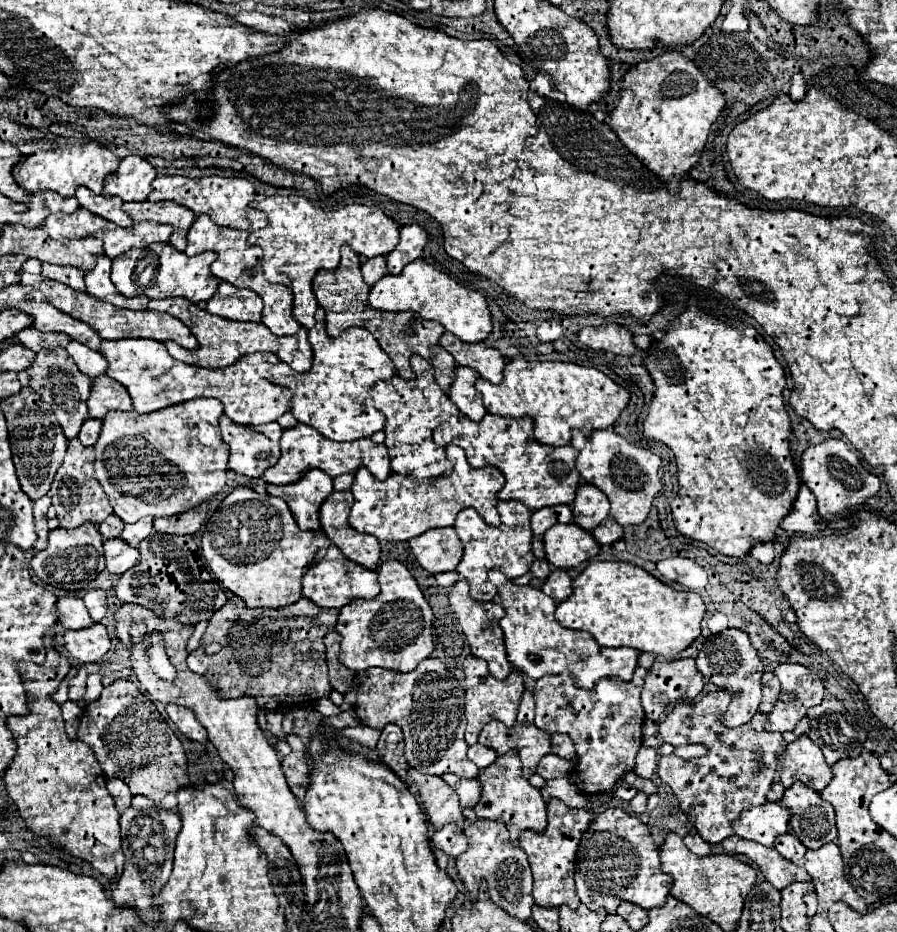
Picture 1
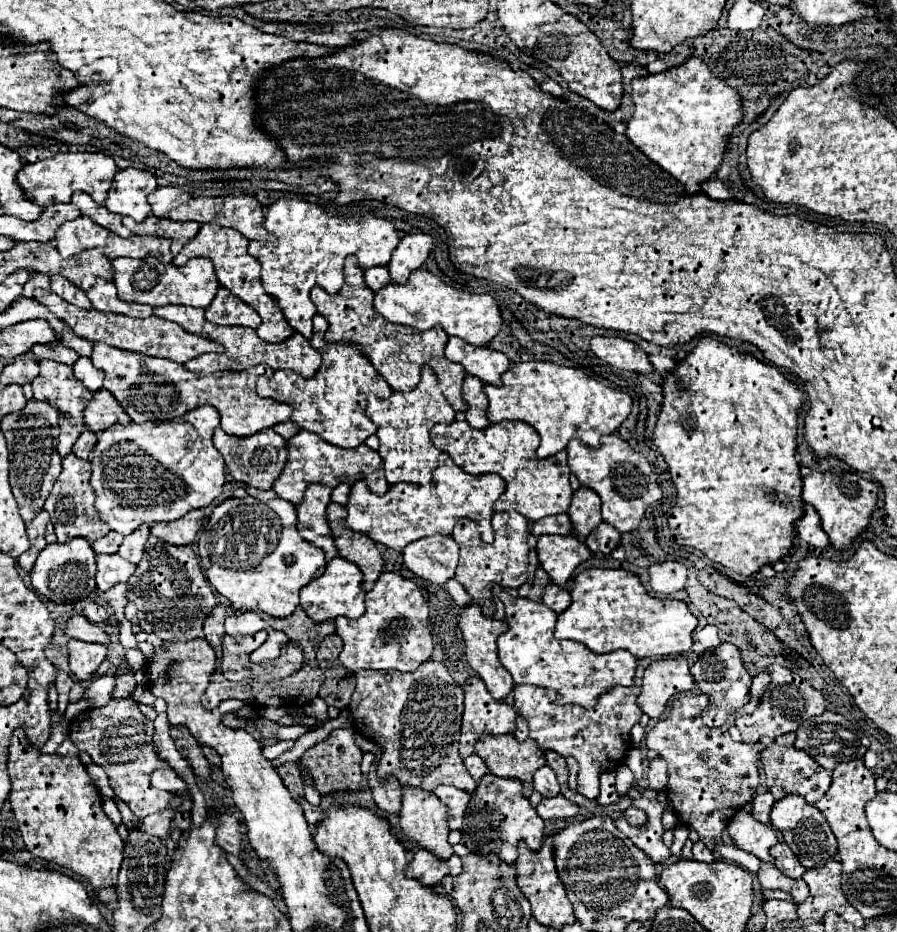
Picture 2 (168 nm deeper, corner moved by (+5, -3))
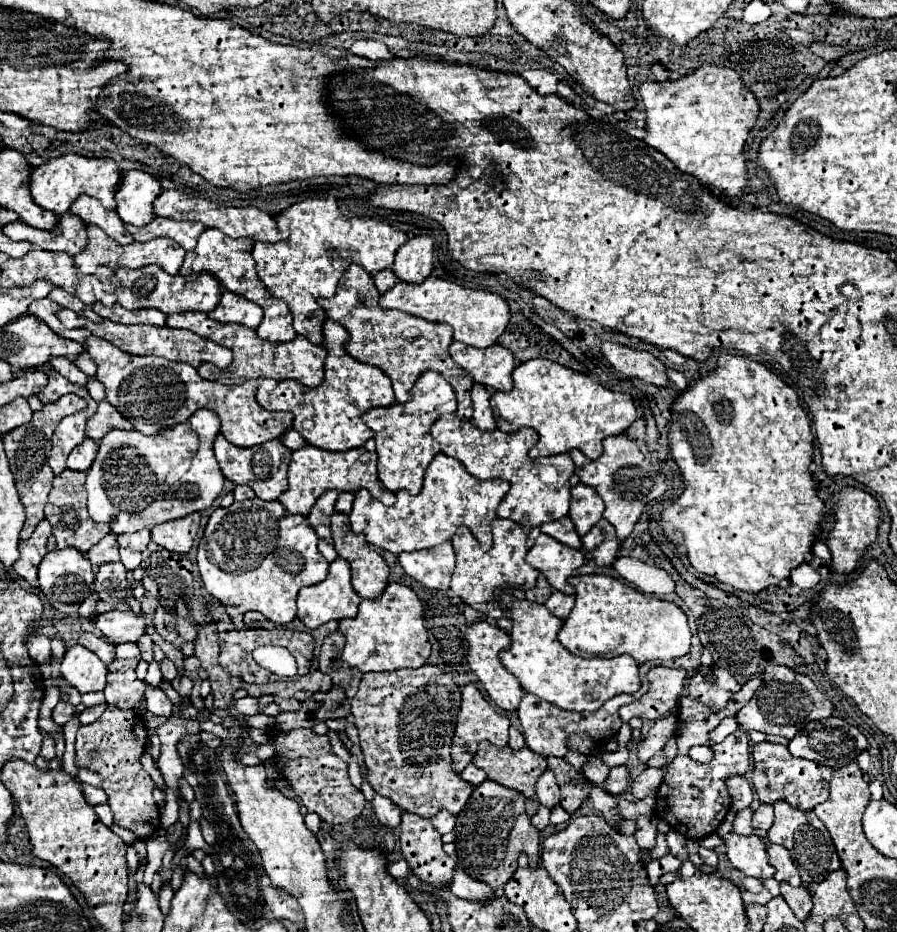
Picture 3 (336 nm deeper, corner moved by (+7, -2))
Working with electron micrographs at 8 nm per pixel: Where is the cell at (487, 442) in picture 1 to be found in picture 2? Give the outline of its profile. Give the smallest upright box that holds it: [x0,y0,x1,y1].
[445,420,573,522]

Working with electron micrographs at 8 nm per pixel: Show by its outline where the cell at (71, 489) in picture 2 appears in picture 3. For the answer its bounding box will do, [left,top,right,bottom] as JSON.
[45,469,111,553]

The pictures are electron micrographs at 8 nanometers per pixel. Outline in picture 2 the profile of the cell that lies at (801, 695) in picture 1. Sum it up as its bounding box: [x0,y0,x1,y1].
[735,664,827,744]

